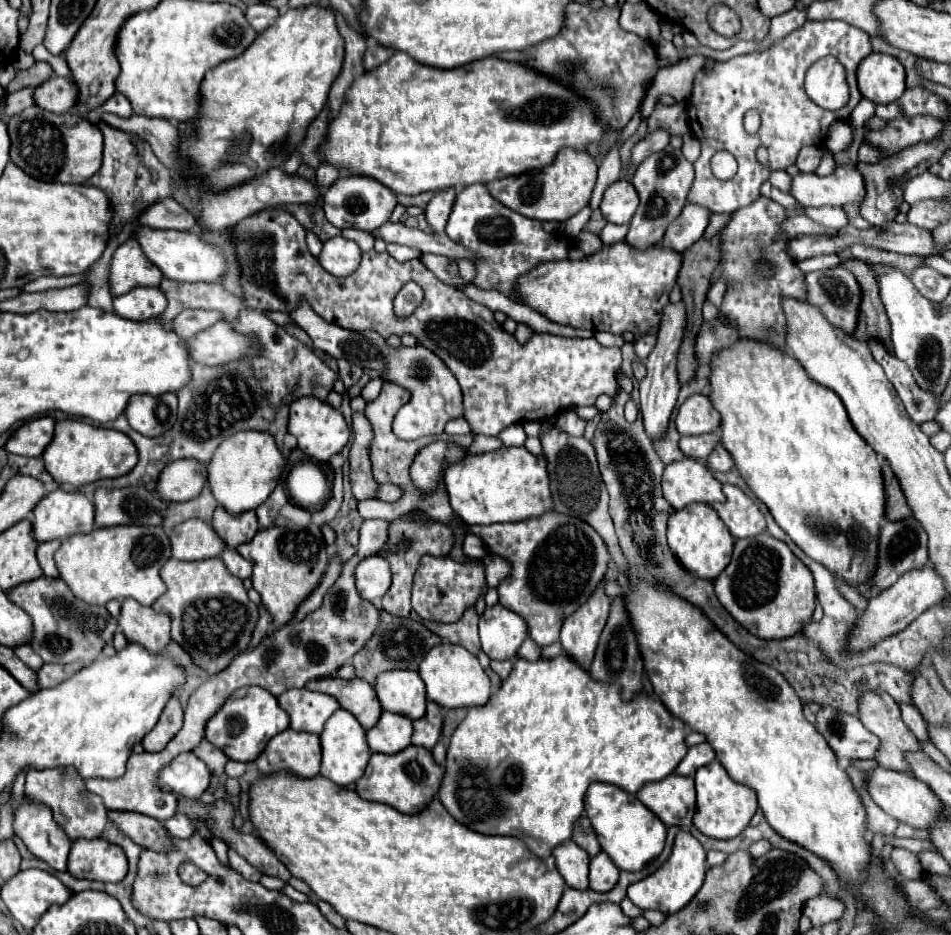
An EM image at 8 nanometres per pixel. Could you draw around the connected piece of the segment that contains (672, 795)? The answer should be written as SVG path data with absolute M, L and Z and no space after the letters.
M667 775L661 781L645 783L637 791L637 799L653 811L667 827L691 827L695 813L693 777Z

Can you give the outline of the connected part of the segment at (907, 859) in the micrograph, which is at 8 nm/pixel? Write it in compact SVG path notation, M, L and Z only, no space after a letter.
M903 847L893 849L891 861L903 879L919 879L919 875L923 875L923 871L925 871L925 867L917 859L917 855Z

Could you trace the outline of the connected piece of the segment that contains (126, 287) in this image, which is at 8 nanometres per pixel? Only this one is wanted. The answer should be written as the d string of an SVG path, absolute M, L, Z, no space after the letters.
M137 239L125 241L113 253L111 275L109 275L109 285L113 295L123 295L139 285L153 287L159 285L161 279L163 273L143 255L143 249L139 247Z

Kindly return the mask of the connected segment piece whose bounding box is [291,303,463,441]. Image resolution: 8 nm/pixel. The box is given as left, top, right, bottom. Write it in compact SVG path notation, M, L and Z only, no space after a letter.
M299 303L291 319L307 331L315 349L321 349L335 359L343 357L363 369L375 369L383 381L401 385L411 393L411 399L399 409L393 421L393 433L399 439L413 441L419 437L441 435L447 421L463 417L463 395L457 379L451 375L451 371L447 371L447 365L433 351L427 351L427 347L391 347L377 331L347 331L343 327L335 327L325 319L319 319L319 315L315 315L307 303Z

